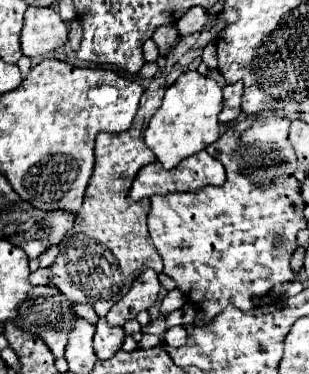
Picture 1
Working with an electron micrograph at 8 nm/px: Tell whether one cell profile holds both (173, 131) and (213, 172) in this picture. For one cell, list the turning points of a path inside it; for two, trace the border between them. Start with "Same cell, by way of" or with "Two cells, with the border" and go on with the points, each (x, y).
Two cells, with the border (157, 160), (166, 169), (173, 169), (186, 157), (194, 155), (198, 151), (206, 150)

